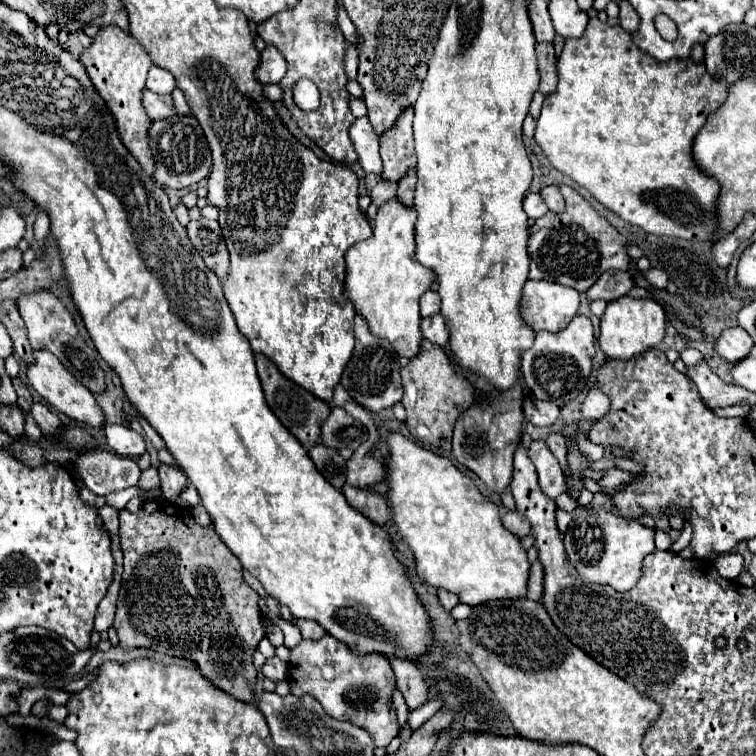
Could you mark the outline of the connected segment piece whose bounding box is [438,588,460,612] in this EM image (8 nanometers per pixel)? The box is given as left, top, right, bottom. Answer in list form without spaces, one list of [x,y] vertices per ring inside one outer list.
[[[442,588],[438,590],[438,598],[440,598],[440,604],[444,606],[444,610],[448,610],[448,612],[450,612],[450,610],[452,610],[452,608],[454,608],[458,602],[460,602],[460,600],[458,600],[458,598],[456,598],[452,592],[442,590]]]

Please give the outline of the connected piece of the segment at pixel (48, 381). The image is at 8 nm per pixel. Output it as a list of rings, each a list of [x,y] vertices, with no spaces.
[[[34,350],[34,362],[26,364],[26,376],[28,376],[28,384],[48,402],[52,404],[58,412],[66,414],[68,418],[76,420],[76,422],[84,422],[88,426],[102,426],[104,424],[104,414],[98,408],[92,392],[88,388],[84,388],[72,374],[68,374],[68,370],[60,364],[60,360],[54,354],[48,354],[46,350]]]

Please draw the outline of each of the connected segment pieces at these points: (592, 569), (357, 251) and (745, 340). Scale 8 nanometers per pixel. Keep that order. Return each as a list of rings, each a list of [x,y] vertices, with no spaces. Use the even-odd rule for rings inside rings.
[[[590,510],[574,516],[564,534],[564,546],[572,566],[584,582],[626,592],[638,582],[642,560],[654,552],[654,530],[640,522],[624,522],[624,518],[606,510]]]
[[[390,200],[378,208],[374,232],[370,238],[354,244],[346,252],[344,298],[360,314],[368,330],[392,344],[396,354],[412,358],[420,344],[420,314],[416,314],[418,298],[430,288],[434,274],[414,256],[414,222],[416,210]]]
[[[736,326],[736,328],[722,330],[722,334],[716,338],[714,350],[726,362],[736,362],[736,360],[744,358],[748,354],[748,350],[752,350],[752,346],[754,346],[754,342],[748,336],[748,332],[744,332],[740,326]]]

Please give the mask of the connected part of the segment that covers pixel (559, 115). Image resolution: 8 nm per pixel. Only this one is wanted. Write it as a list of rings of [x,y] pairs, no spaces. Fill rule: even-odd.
[[[590,20],[582,38],[568,38],[564,42],[562,54],[558,58],[558,88],[556,88],[556,92],[552,92],[544,100],[534,138],[536,138],[536,144],[542,148],[544,156],[550,160],[550,164],[558,172],[570,176],[574,182],[578,182],[582,188],[586,188],[602,206],[616,212],[622,220],[626,220],[626,222],[630,222],[650,234],[658,234],[658,236],[674,236],[674,238],[686,238],[686,240],[708,240],[708,230],[712,230],[714,202],[716,202],[716,194],[718,194],[720,186],[716,184],[714,178],[704,176],[696,168],[696,164],[692,160],[692,140],[698,134],[700,126],[704,126],[706,114],[716,112],[720,108],[720,104],[724,104],[726,96],[728,96],[728,84],[714,80],[706,72],[704,64],[694,64],[692,60],[688,60],[688,62],[656,62],[656,58],[652,58],[648,52],[640,50],[632,42],[632,36],[626,30],[622,30],[620,26],[612,28],[600,20]]]

